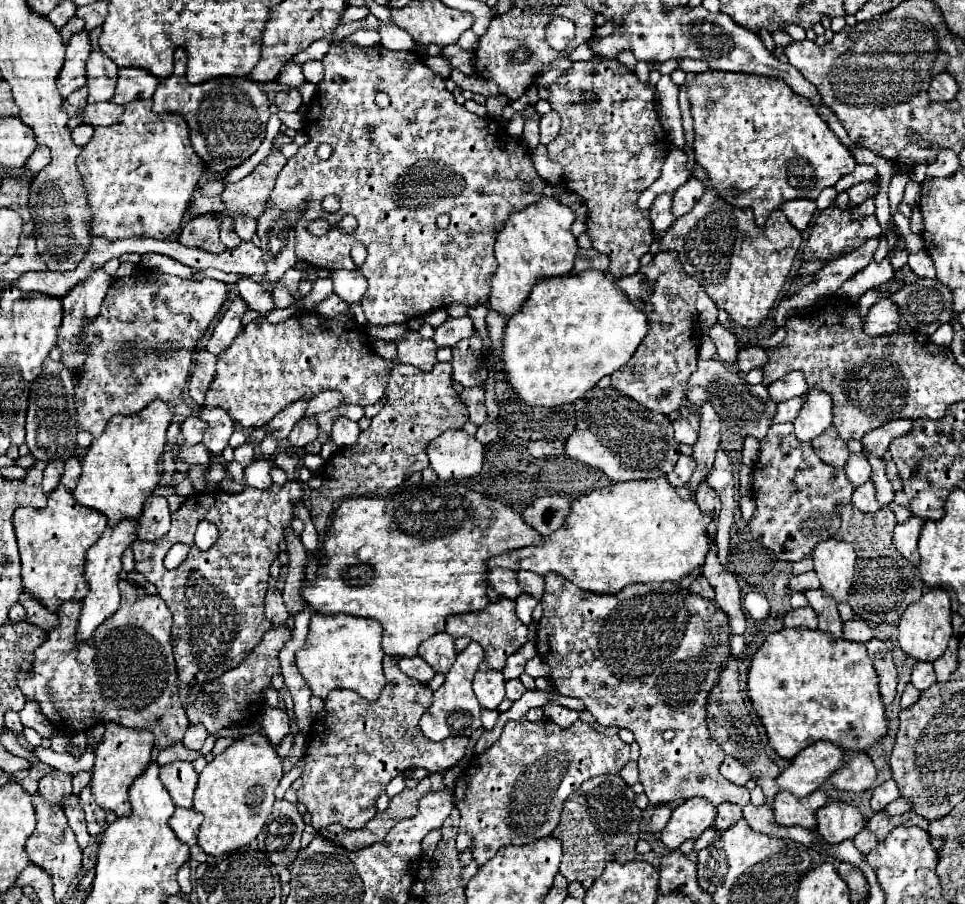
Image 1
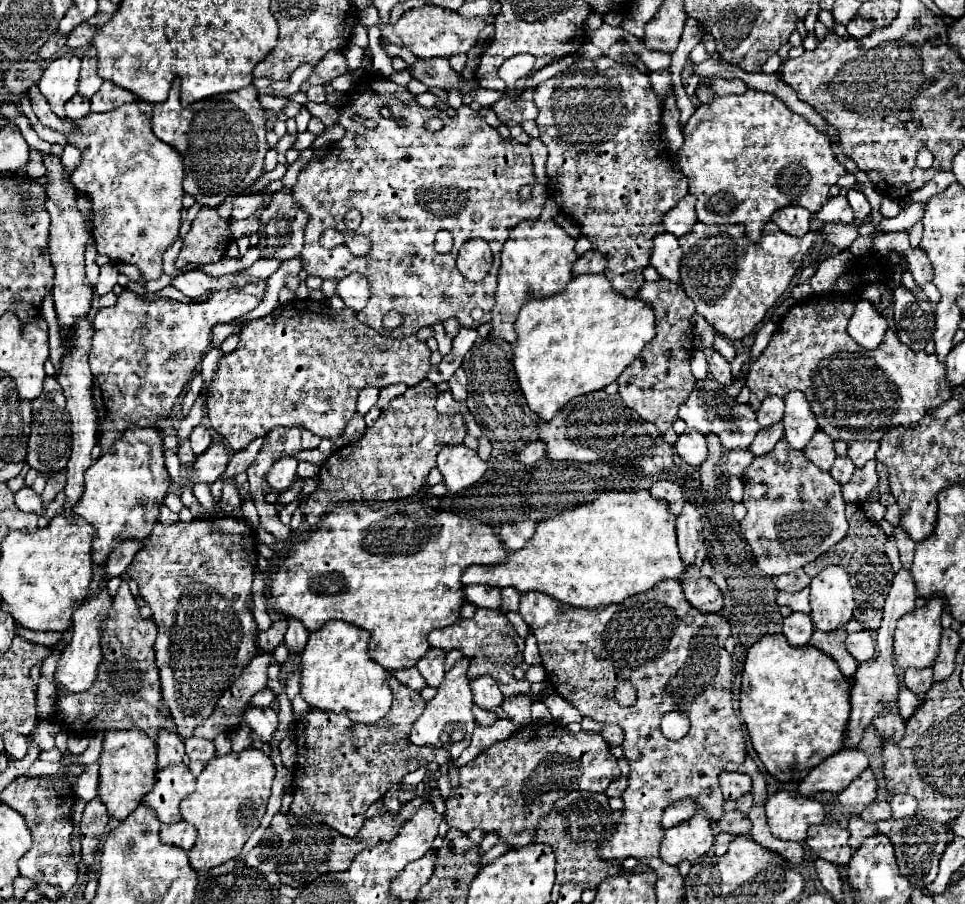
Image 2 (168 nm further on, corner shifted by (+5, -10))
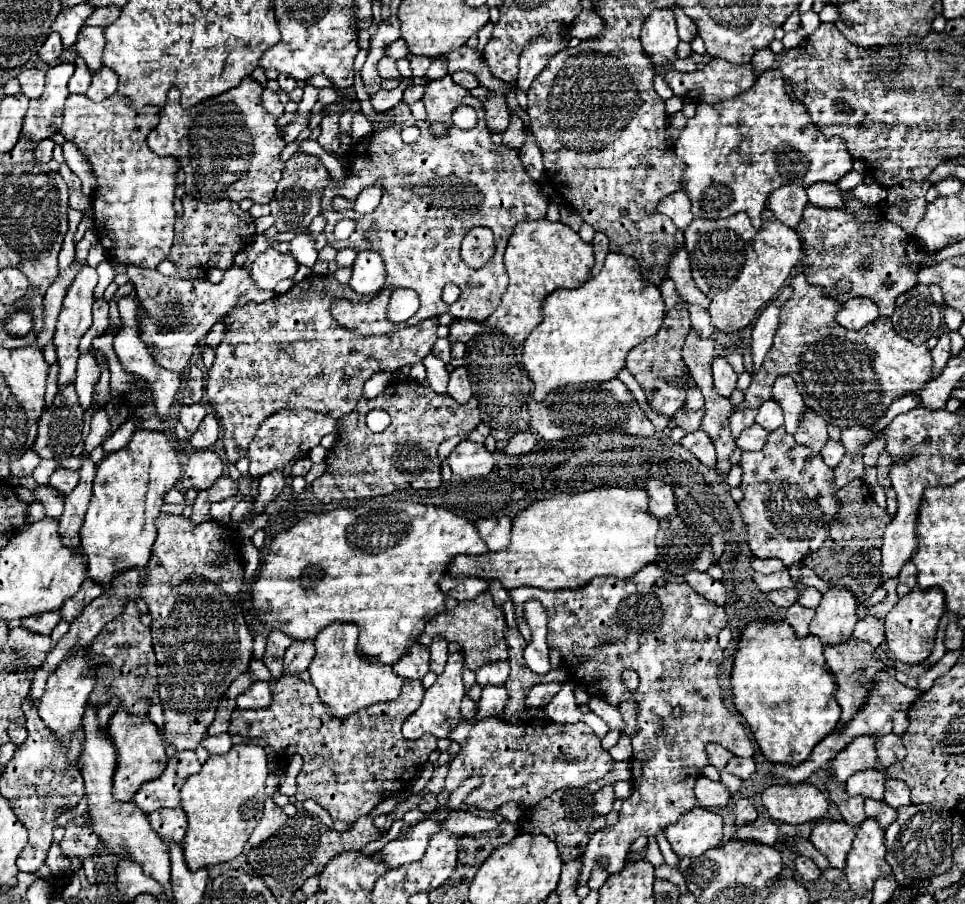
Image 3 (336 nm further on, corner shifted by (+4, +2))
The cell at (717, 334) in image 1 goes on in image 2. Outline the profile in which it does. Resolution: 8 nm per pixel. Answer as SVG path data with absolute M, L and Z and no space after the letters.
M713 353L709 357L709 373L713 375L713 379L723 385L723 387L729 387L733 383L733 377L731 377L731 369L729 369L729 363L719 355L719 353Z

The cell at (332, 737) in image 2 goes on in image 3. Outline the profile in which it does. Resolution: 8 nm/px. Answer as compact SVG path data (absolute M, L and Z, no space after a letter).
M282 675L272 685L272 703L260 711L234 711L228 733L262 737L276 749L282 761L294 753L302 755L304 765L298 773L296 801L314 799L332 819L352 823L368 815L380 801L392 797L398 791L398 783L414 779L436 749L438 737L424 735L422 739L408 741L400 733L402 721L422 703L422 697L422 683L404 679L398 699L336 719L330 717L328 705L320 705L314 685L300 681L296 675Z

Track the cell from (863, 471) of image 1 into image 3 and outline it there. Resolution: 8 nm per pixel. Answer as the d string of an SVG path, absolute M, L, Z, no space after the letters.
M830 439L830 441L824 445L824 449L820 451L824 463L828 463L830 467L836 467L836 465L842 461L844 453L846 453L844 445L842 445L840 441L834 441L834 439Z

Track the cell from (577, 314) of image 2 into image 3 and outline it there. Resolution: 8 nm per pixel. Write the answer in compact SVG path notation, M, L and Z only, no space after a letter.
M608 253L608 257L604 259L604 267L598 275L590 277L588 281L584 281L584 285L576 289L556 289L542 301L542 321L522 345L524 369L534 383L534 399L542 401L556 387L602 383L614 379L624 367L628 351L658 333L664 313L666 307L660 289L640 279L640 269L636 261L620 253Z

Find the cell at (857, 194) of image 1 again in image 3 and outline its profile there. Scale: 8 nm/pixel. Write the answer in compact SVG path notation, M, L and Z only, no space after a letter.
M816 183L806 187L808 201L822 209L844 209L846 197L836 183Z

